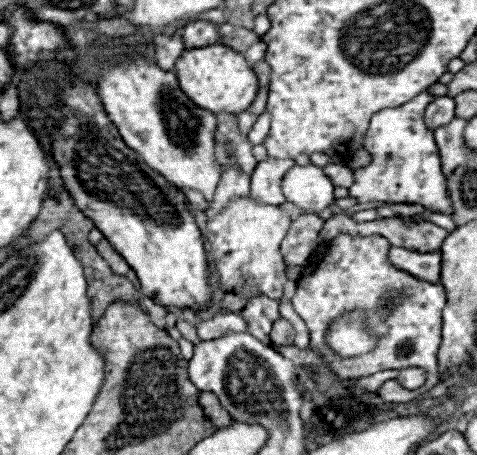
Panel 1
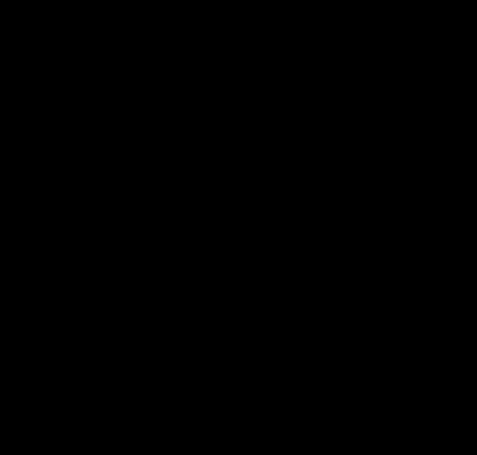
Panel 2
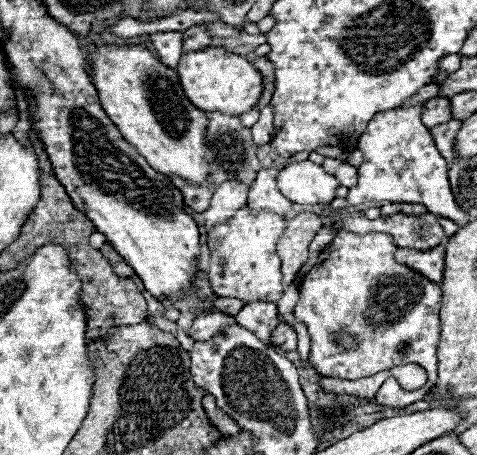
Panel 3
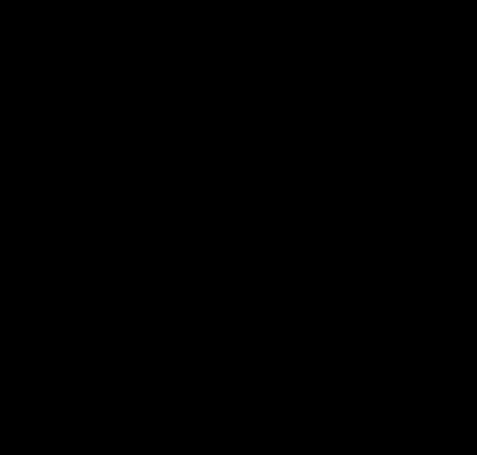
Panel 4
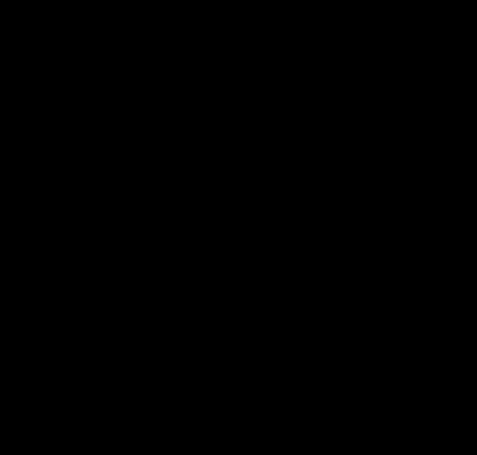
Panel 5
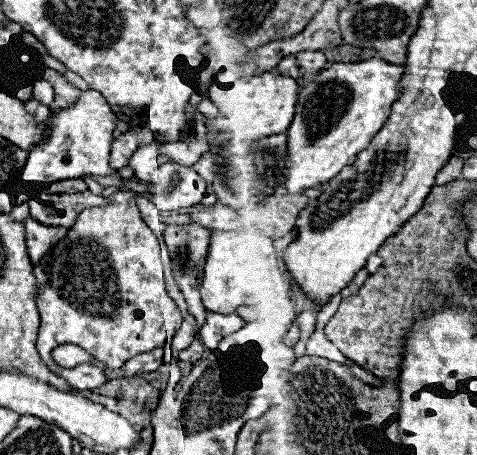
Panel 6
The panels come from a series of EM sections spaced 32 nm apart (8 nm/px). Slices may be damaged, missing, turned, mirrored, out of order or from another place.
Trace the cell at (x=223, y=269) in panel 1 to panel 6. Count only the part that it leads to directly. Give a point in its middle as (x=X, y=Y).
(x=235, y=273)

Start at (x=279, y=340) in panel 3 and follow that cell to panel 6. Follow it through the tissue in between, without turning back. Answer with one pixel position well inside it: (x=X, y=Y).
(x=192, y=352)

